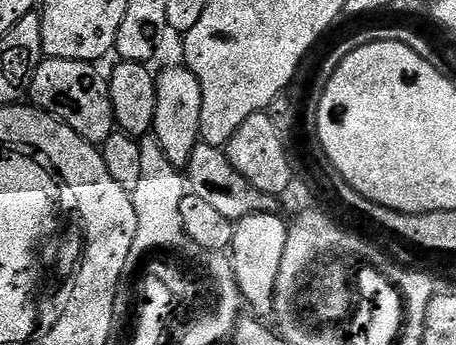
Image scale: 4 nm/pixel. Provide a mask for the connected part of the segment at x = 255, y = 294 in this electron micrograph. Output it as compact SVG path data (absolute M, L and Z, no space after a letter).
M271 211L251 213L236 220L233 229L231 258L237 284L241 289L241 298L249 303L258 316L266 317L275 311L276 281L279 279L279 267L287 244L289 223L280 219L280 214Z

